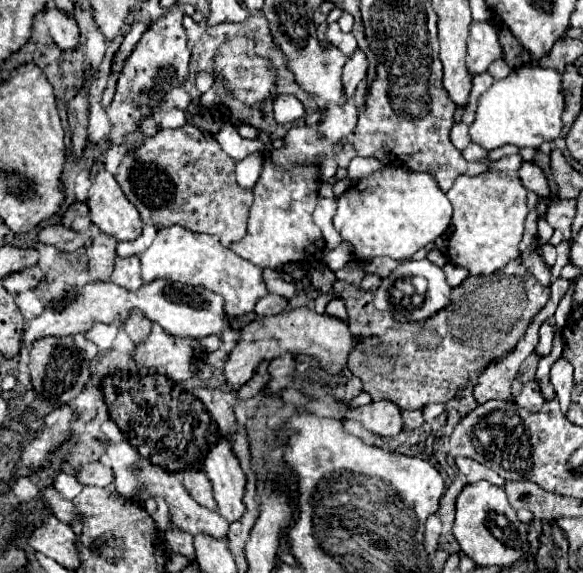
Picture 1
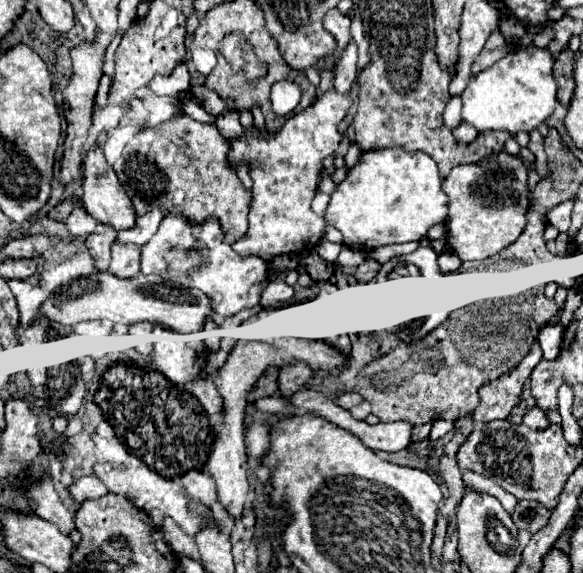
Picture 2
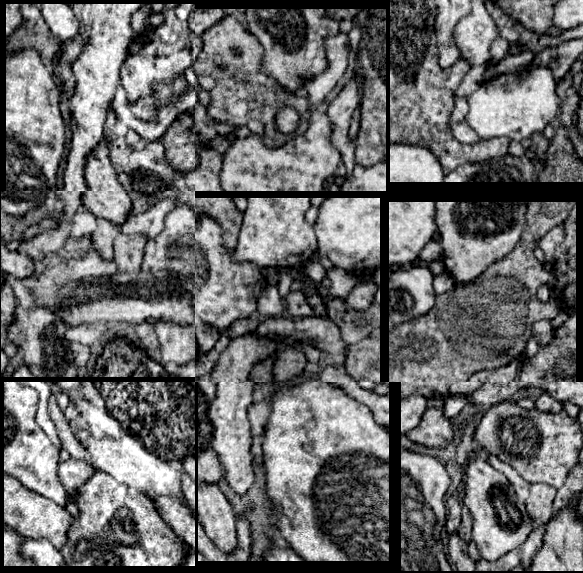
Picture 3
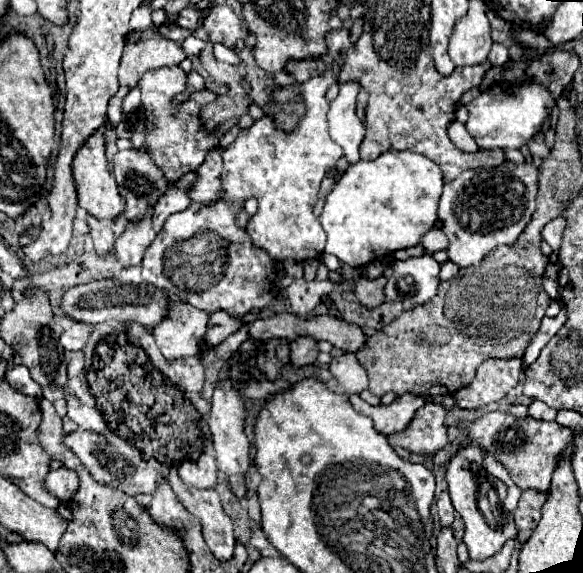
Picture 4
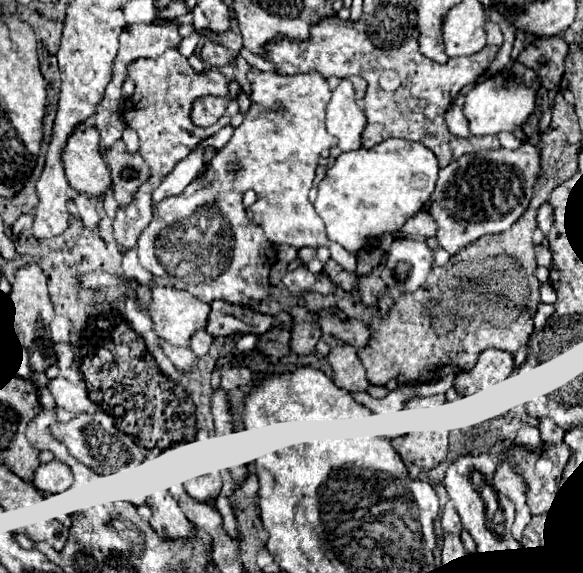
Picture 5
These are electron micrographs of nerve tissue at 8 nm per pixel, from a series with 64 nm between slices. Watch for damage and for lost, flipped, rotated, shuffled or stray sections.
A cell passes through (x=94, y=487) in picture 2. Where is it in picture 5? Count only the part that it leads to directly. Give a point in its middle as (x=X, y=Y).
(x=55, y=477)

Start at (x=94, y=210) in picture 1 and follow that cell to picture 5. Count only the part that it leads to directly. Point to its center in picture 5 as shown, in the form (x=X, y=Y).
(x=85, y=170)

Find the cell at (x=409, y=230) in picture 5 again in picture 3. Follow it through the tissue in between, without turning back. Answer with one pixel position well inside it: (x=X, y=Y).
(x=433, y=251)

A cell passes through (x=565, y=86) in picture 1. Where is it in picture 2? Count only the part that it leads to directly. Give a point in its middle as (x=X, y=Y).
(x=564, y=67)

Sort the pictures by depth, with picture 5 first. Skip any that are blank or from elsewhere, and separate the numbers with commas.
5, 4, 3, 2, 1

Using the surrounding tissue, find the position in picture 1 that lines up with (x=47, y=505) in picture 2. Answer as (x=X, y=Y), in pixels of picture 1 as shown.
(x=44, y=491)

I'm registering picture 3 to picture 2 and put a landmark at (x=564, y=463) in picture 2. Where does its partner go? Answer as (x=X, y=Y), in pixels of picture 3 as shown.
(x=573, y=443)

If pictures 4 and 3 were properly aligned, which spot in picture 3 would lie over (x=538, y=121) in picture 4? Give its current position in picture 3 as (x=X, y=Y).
(x=539, y=112)

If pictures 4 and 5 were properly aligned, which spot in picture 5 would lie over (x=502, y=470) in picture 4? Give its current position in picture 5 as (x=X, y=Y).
(x=508, y=488)

